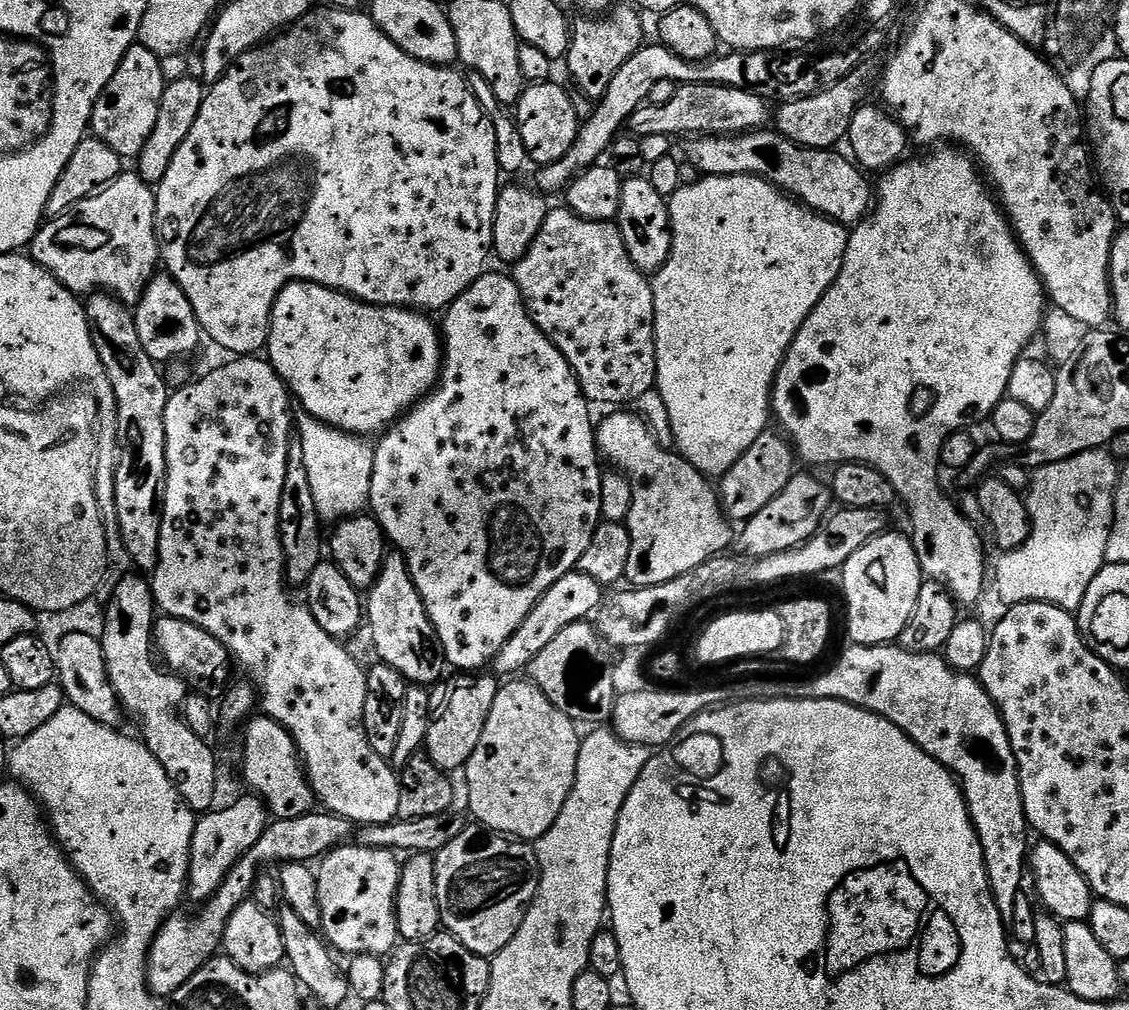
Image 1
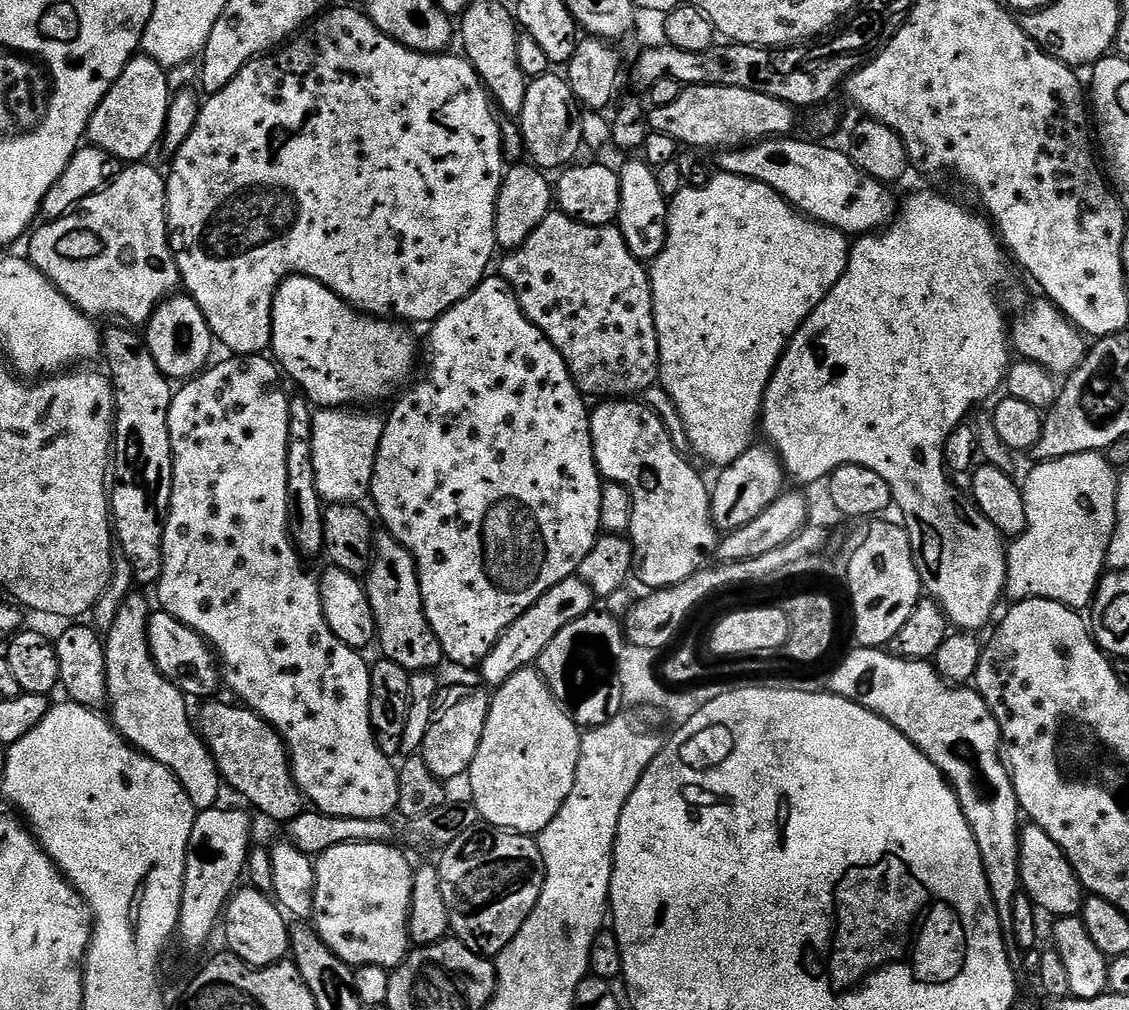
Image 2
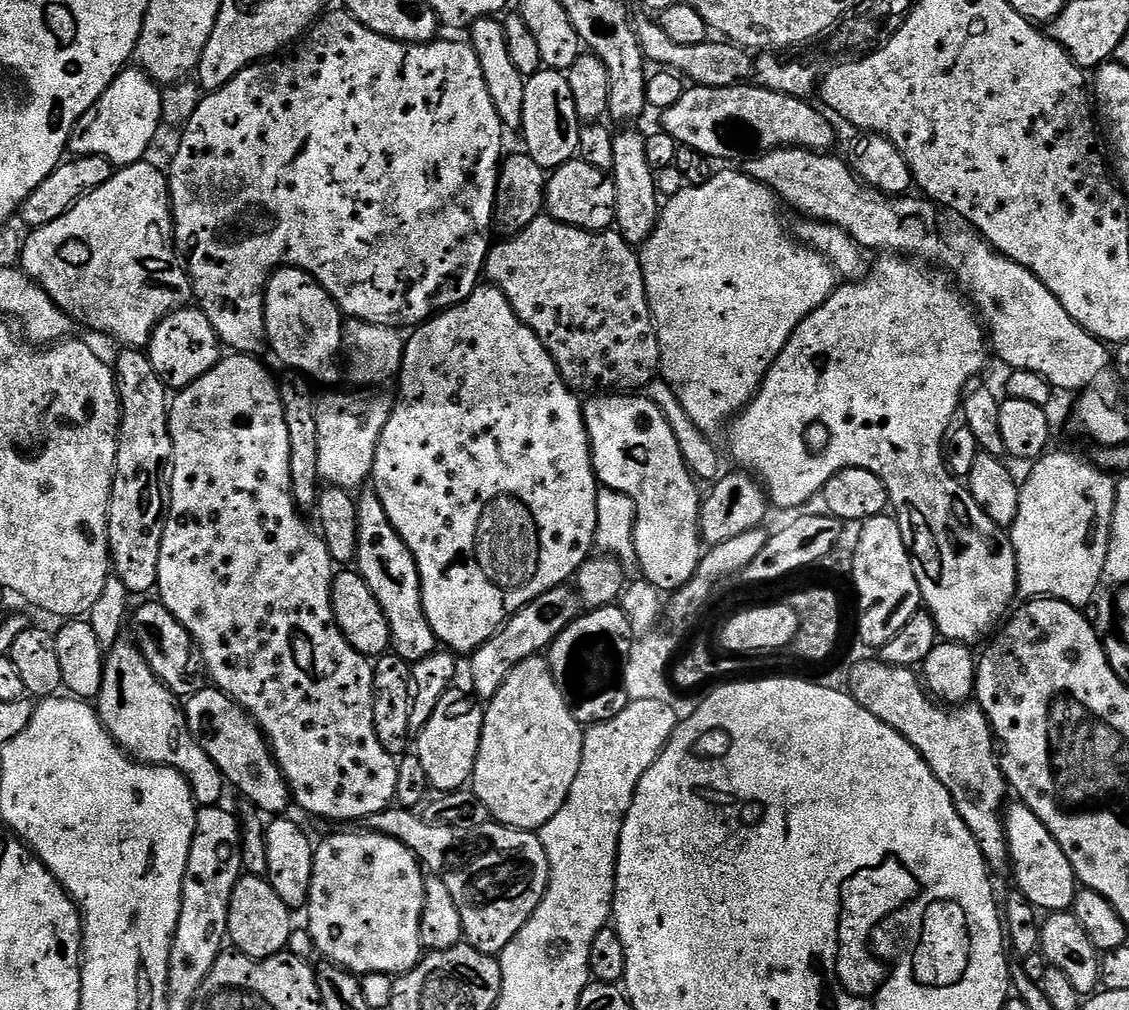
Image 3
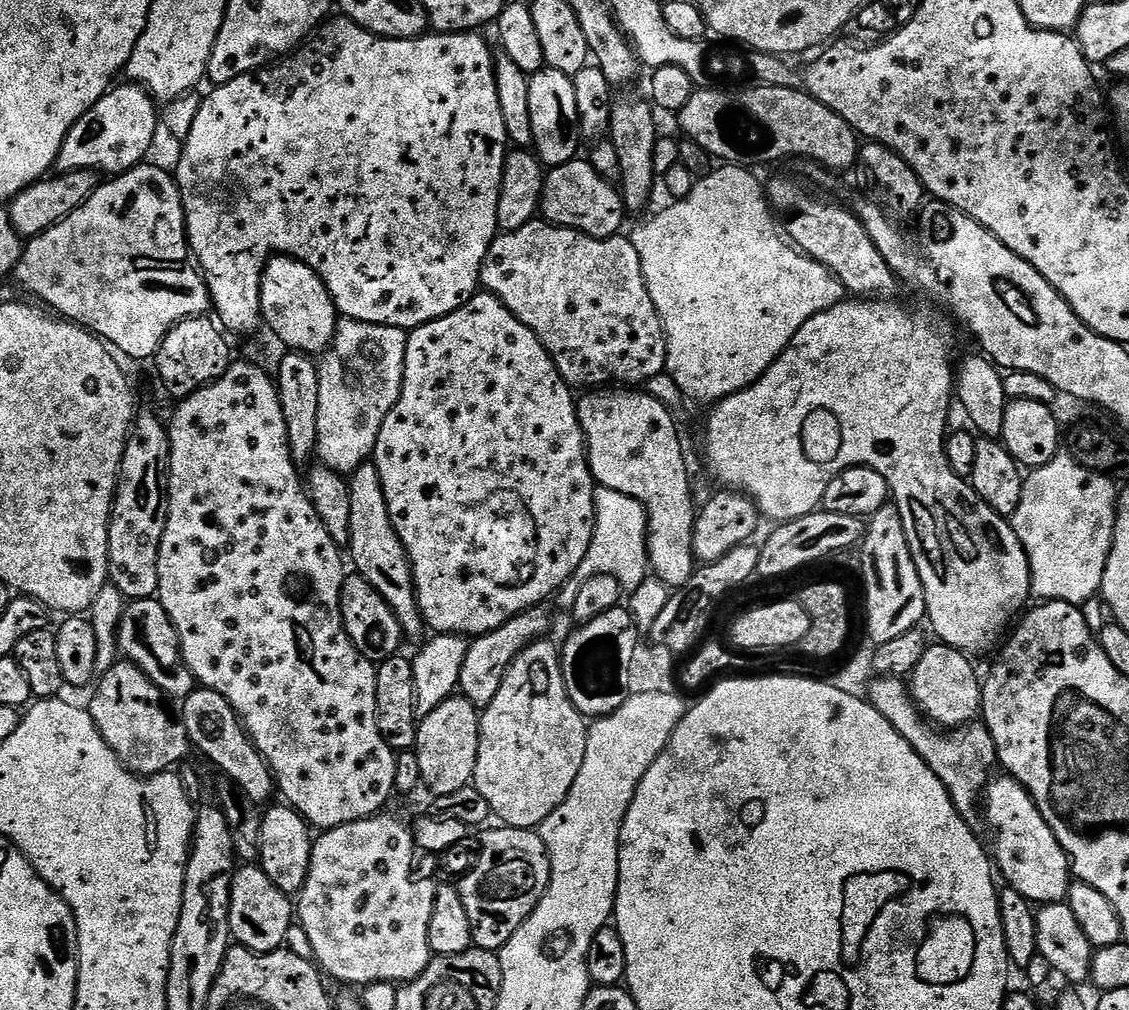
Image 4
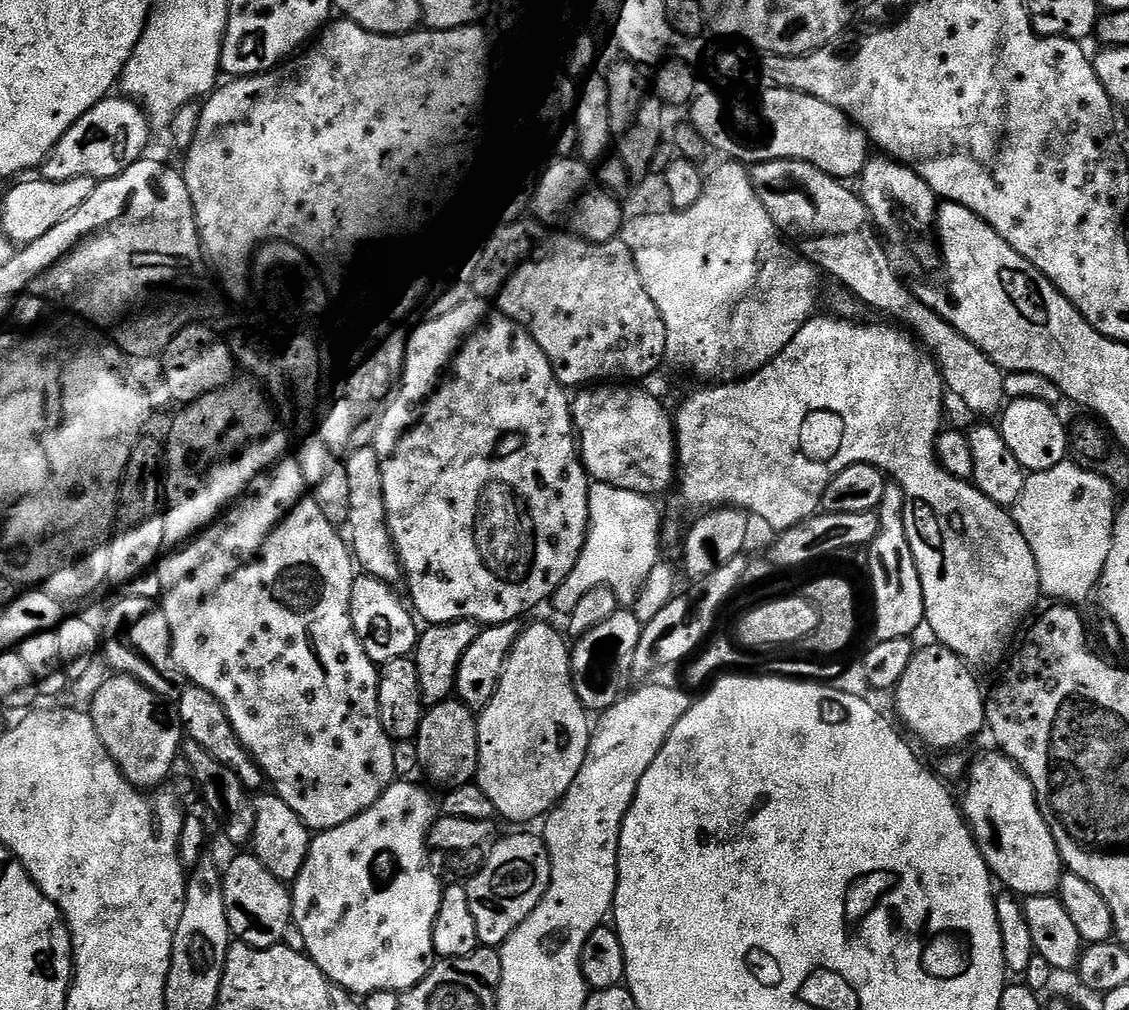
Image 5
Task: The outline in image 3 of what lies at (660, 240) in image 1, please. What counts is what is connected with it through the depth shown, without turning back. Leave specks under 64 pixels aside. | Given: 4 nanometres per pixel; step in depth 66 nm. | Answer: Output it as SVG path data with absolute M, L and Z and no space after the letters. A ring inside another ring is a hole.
M620 130L613 135L614 164L610 175L616 187L615 227L625 242L643 246L652 237L652 232L660 221L662 197L656 190L656 172L648 160L645 137L632 131L636 130Z

